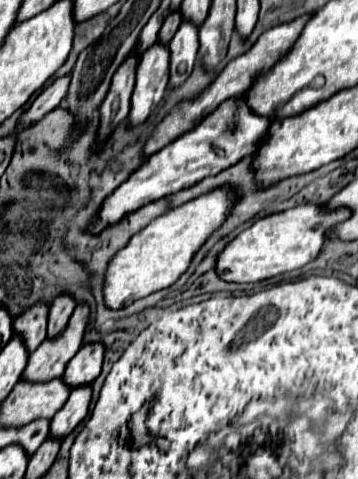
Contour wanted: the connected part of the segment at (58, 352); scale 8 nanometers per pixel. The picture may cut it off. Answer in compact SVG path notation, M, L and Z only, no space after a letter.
M79 305L69 319L65 331L55 339L45 339L41 347L29 355L29 363L21 375L23 381L29 383L45 383L49 379L57 379L65 371L65 363L81 349L83 331L87 325L89 307Z

